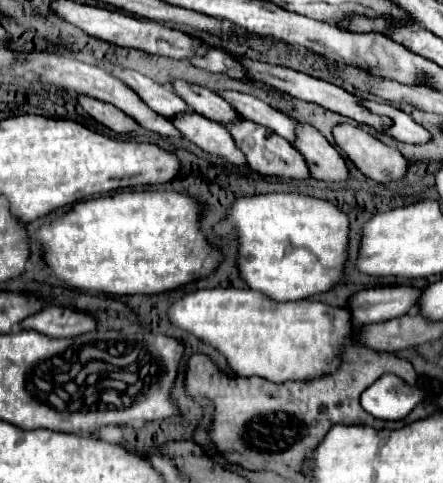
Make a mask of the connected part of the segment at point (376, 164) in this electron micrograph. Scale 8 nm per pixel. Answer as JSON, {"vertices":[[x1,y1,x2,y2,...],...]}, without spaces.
{"vertices":[[339,124,333,128,333,136,349,160,371,180,385,184,393,178,405,178,409,162,397,150,381,144,365,130,351,124]]}

